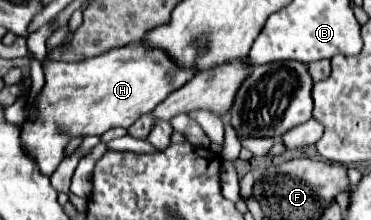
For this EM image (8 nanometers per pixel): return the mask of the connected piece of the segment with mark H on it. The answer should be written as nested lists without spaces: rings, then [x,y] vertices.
[[[126,45],[112,51],[106,51],[98,57],[80,61],[80,63],[64,63],[64,61],[48,61],[48,81],[42,87],[42,91],[36,95],[36,99],[30,103],[26,101],[26,121],[20,125],[20,141],[26,153],[38,163],[40,171],[44,175],[52,175],[60,161],[64,159],[66,145],[76,137],[86,135],[102,135],[104,131],[112,127],[124,127],[128,129],[142,113],[148,113],[158,103],[162,103],[174,89],[178,69],[176,65],[162,53],[162,51],[150,51],[142,45]]]

